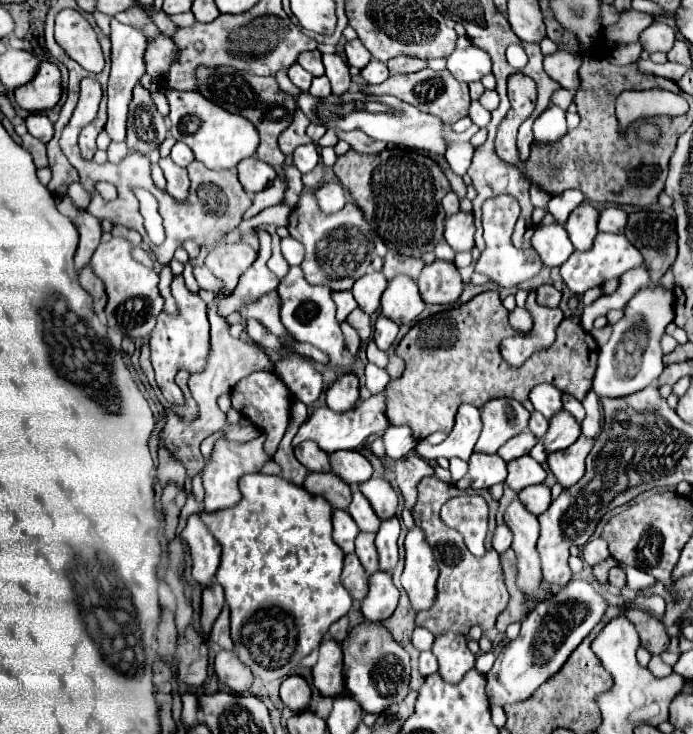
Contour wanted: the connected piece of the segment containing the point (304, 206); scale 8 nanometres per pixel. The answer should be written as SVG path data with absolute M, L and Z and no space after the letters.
M304 192L300 196L298 208L290 214L290 236L294 236L298 242L304 244L306 256L300 264L304 270L304 276L308 284L324 284L330 290L350 290L352 284L362 278L370 268L370 254L368 254L368 240L364 236L366 220L362 210L348 202L340 212L336 214L324 214L312 192Z

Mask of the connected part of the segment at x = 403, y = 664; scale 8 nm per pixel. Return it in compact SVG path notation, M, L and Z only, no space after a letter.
M362 622L354 626L342 644L342 652L346 688L350 696L362 704L364 712L380 714L390 708L390 704L400 704L410 692L410 656L394 642L382 624Z

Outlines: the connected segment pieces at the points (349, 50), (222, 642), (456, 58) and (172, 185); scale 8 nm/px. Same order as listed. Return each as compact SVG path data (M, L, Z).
M356 38L352 42L346 42L346 58L348 58L348 64L350 66L356 66L356 68L362 68L370 62L370 52L366 50L366 46Z
M226 606L222 608L220 616L216 618L216 622L212 626L210 640L216 642L222 650L234 650L234 644L232 644L232 638L230 638L230 612L228 612Z
M470 46L466 50L454 50L448 56L448 70L456 80L468 84L474 80L482 80L486 74L490 74L492 60L484 50Z
M160 158L160 166L166 176L166 192L176 200L186 200L190 190L190 180L186 168L172 162L172 158Z

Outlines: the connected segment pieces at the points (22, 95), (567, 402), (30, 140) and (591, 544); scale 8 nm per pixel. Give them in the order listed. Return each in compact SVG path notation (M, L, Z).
M42 62L34 80L14 92L16 104L28 112L50 110L58 104L62 94L60 70L52 62Z
M562 394L562 404L564 404L564 410L568 410L578 422L584 420L584 408L582 408L580 400L576 400L576 398L570 396L570 394Z
M24 134L24 136L22 136L22 146L24 146L32 156L34 156L34 164L36 164L38 168L48 166L46 146L44 146L40 140L36 140L36 138L30 136L30 134Z
M592 538L586 542L586 546L582 548L582 560L590 566L598 564L602 558L608 558L608 544L604 538Z

